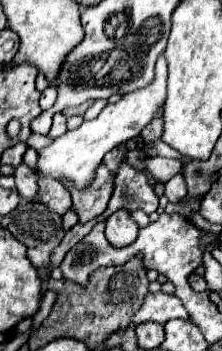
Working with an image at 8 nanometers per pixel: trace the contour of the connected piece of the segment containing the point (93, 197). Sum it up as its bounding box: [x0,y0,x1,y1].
[65,165,113,223]

